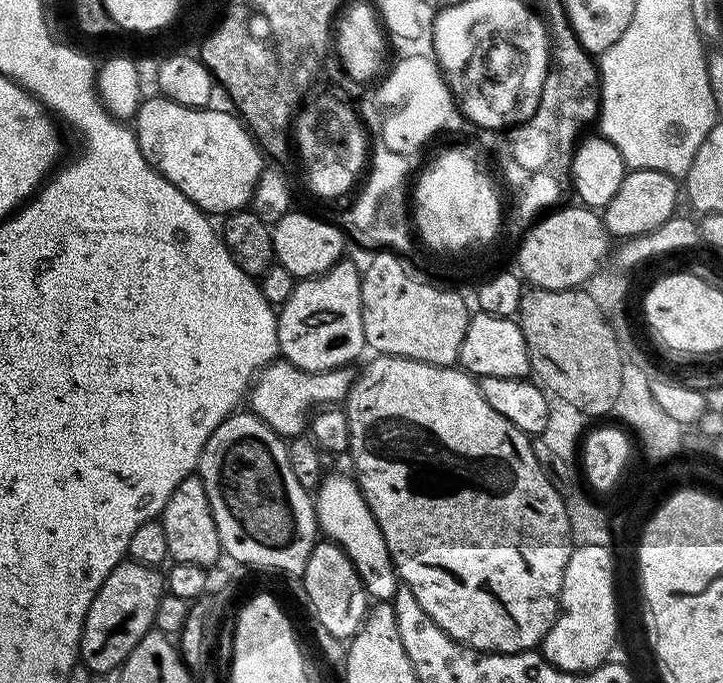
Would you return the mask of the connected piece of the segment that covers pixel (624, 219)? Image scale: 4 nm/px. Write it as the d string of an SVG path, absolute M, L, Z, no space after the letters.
M634 168L625 171L620 188L610 198L610 202L602 209L604 228L609 237L631 238L644 236L650 230L658 230L662 222L677 215L676 203L682 200L682 188L677 177L666 174L662 170L642 170Z

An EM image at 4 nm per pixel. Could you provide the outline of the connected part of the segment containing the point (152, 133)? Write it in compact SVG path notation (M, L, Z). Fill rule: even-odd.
M153 94L141 103L134 117L136 141L144 157L205 214L247 209L254 186L266 167L265 157L251 132L228 112L219 112L216 106L187 108Z

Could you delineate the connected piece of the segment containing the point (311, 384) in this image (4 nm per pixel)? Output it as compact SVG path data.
M277 358L261 368L250 385L250 410L266 426L285 438L301 435L309 427L310 417L325 406L340 406L347 401L354 372L351 367L331 368L325 372L307 372L290 361Z

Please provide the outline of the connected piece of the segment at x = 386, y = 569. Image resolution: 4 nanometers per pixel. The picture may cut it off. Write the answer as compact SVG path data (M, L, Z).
M344 476L323 477L323 481L314 492L316 506L316 523L319 531L324 532L329 541L339 544L347 556L352 559L354 570L364 583L364 589L369 597L376 602L388 602L395 596L398 587L396 567L392 565L392 559L386 546L386 538L382 538L382 530L374 518L374 514L368 509L355 479Z

